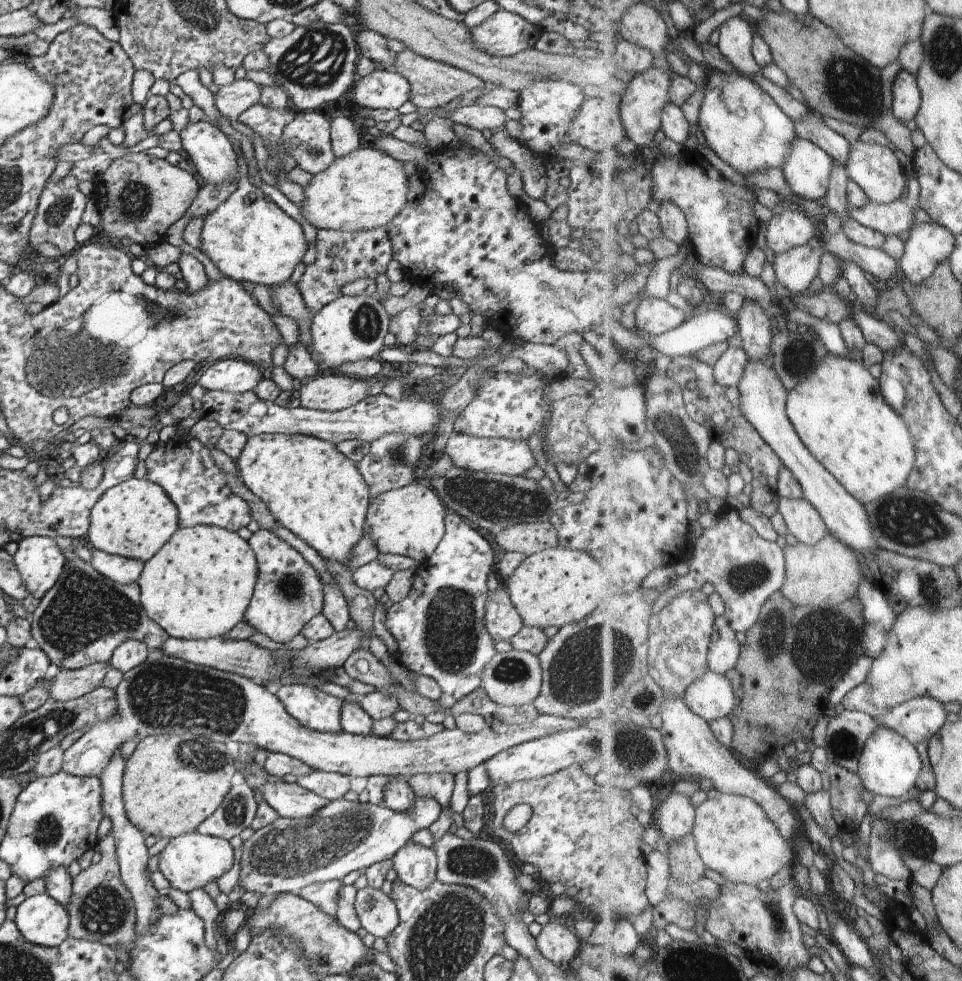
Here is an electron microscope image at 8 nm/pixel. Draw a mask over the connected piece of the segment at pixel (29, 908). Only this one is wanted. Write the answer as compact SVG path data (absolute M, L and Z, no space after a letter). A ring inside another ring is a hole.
M48 893L27 898L17 906L16 926L32 944L60 946L69 937L69 914L58 900Z

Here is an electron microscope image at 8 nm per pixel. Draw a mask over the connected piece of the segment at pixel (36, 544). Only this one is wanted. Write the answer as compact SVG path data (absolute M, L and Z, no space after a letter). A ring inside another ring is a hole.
M42 535L23 538L13 558L28 594L39 599L56 584L68 562L54 538Z

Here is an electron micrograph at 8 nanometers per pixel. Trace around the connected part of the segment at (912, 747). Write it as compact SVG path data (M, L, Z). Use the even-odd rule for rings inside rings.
M881 724L876 734L870 736L859 765L860 776L868 790L873 790L876 794L904 798L919 784L924 772L924 757L917 743L913 743L898 730Z

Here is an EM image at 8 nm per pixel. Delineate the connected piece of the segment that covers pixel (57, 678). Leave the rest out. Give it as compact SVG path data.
M94 663L78 670L58 668L51 673L50 696L56 702L76 700L103 686L110 663Z

